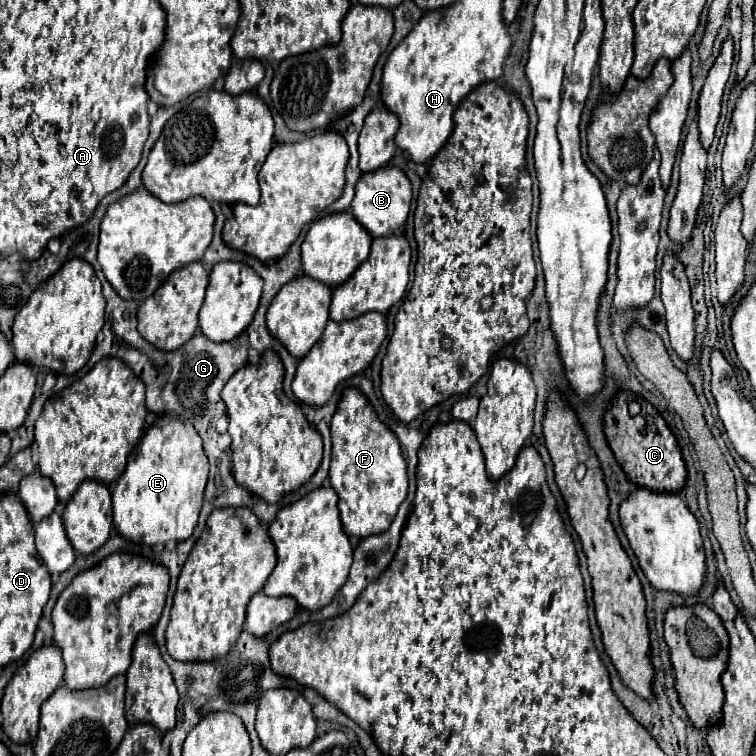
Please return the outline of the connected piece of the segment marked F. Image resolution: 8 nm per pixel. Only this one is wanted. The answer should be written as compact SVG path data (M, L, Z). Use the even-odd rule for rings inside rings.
M346 388L330 422L332 464L330 482L338 494L344 532L366 538L390 528L398 506L406 500L406 458L396 434L378 420L374 408L358 388Z

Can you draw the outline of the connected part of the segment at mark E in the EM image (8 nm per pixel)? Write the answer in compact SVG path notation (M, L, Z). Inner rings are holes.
M170 418L162 426L150 426L146 436L140 440L134 454L128 458L128 466L124 474L118 478L118 484L112 492L112 508L114 508L114 526L116 530L132 540L148 546L166 544L170 540L182 542L192 536L194 526L198 522L198 514L202 508L204 486L208 480L208 458L202 450L202 438L194 430L194 426L184 418Z

